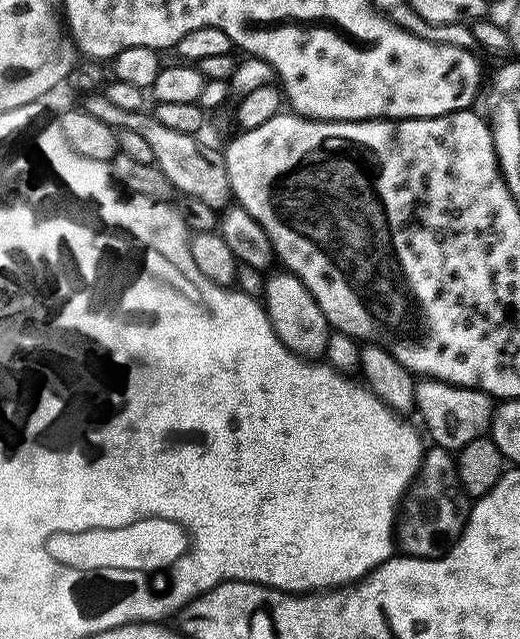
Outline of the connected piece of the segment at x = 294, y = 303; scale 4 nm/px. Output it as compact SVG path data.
M289 271L274 273L265 278L260 294L264 308L276 335L288 347L290 352L297 353L299 357L318 359L325 354L326 344L331 335L331 328L326 321L324 311L320 311L320 303L312 299L312 293L304 283Z

